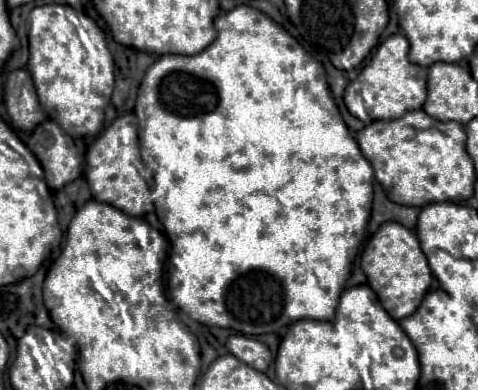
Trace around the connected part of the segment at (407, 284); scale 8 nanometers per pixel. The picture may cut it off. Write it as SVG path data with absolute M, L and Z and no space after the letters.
M386 222L376 230L376 234L366 244L366 250L362 252L360 264L368 278L368 286L376 292L384 310L394 320L410 316L420 306L432 282L432 270L424 252L420 250L416 234L398 222Z

